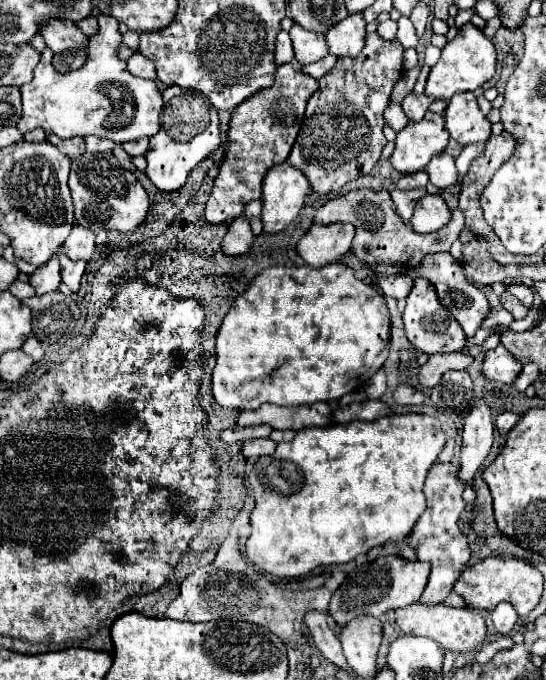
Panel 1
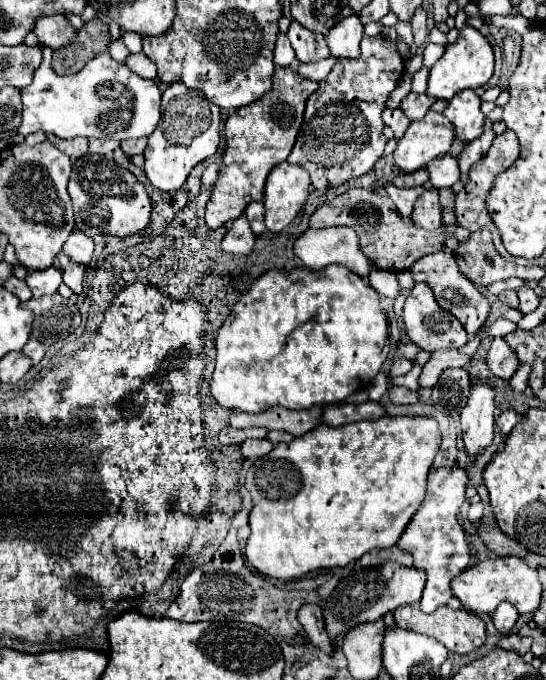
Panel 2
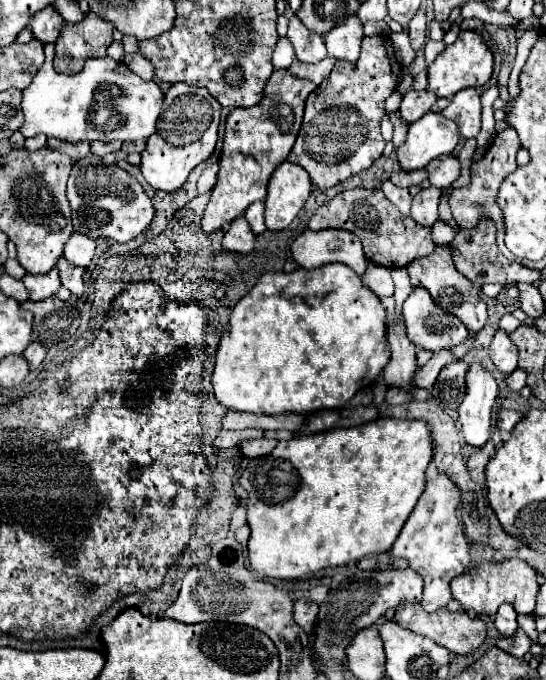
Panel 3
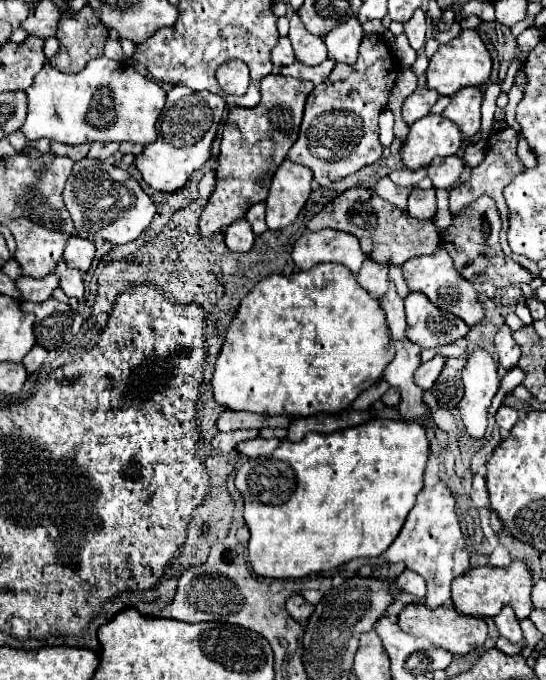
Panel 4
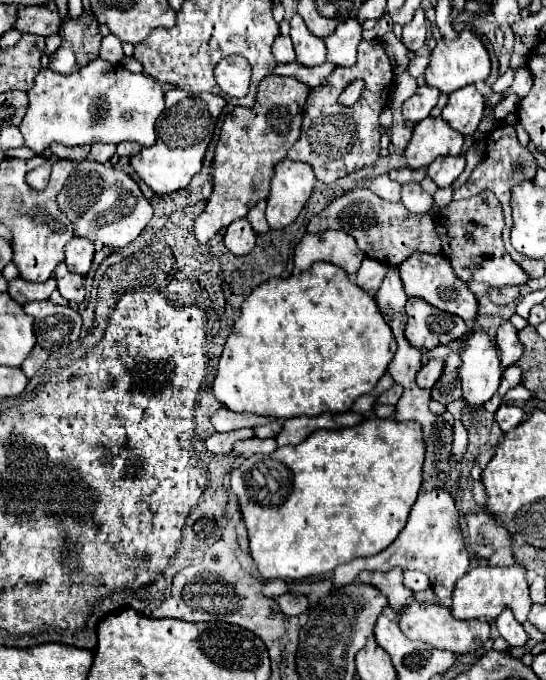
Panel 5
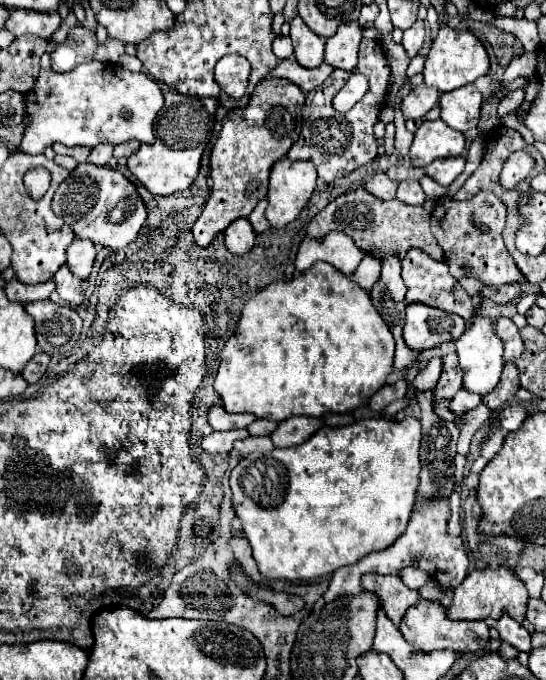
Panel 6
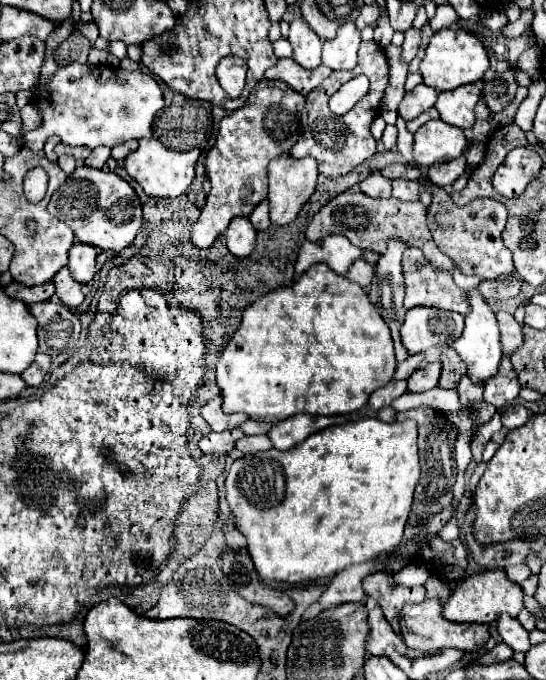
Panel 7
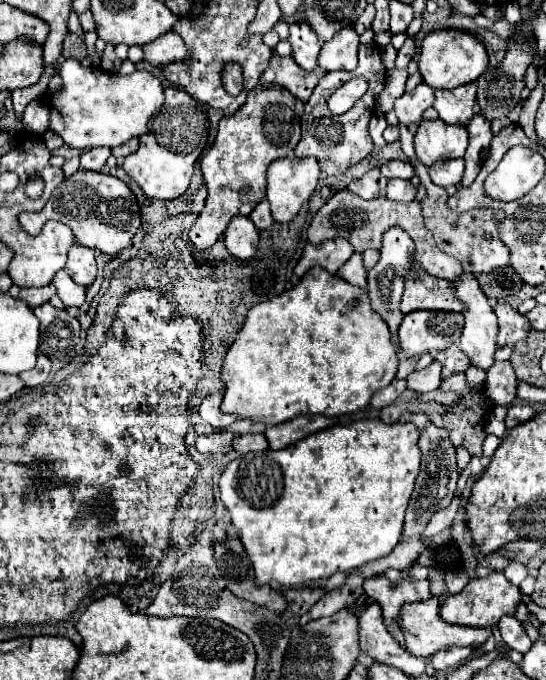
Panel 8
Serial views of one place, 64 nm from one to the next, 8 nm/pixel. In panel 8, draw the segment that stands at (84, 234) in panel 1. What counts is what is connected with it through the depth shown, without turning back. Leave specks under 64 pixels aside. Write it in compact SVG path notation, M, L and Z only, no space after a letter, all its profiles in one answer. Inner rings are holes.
M72 244L70 252L68 252L66 272L72 276L72 280L76 284L90 286L96 278L96 252L92 248Z

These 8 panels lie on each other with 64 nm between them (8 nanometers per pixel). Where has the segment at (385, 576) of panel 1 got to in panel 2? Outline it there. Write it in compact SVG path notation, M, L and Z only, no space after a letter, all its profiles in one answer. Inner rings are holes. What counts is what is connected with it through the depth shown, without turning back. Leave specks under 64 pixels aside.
M386 560L374 568L354 570L336 586L336 590L324 604L324 622L328 634L332 636L332 640L338 640L344 632L348 632L356 624L374 622L382 618L388 610L396 610L406 604L416 604L422 596L424 582L426 582L424 570L418 570L414 566L406 568L394 560Z

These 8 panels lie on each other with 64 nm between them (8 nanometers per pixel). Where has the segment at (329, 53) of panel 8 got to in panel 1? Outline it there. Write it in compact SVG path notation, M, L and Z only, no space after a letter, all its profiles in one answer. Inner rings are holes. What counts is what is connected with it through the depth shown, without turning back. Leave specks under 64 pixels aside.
M350 14L326 34L330 54L334 56L358 56L364 48L366 22L362 14Z

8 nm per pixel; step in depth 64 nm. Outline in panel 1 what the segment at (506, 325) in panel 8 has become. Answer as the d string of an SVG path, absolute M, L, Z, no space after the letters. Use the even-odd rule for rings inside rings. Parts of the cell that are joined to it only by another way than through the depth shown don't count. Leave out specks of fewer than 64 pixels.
M502 344L486 352L482 364L482 374L486 378L496 380L500 384L512 384L520 372L522 372L522 364Z

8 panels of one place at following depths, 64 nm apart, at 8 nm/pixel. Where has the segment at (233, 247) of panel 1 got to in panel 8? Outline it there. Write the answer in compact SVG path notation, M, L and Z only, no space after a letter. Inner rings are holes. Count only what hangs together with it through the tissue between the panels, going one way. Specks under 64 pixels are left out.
M234 216L224 232L224 244L228 252L240 260L254 256L258 246L258 230L246 216Z

